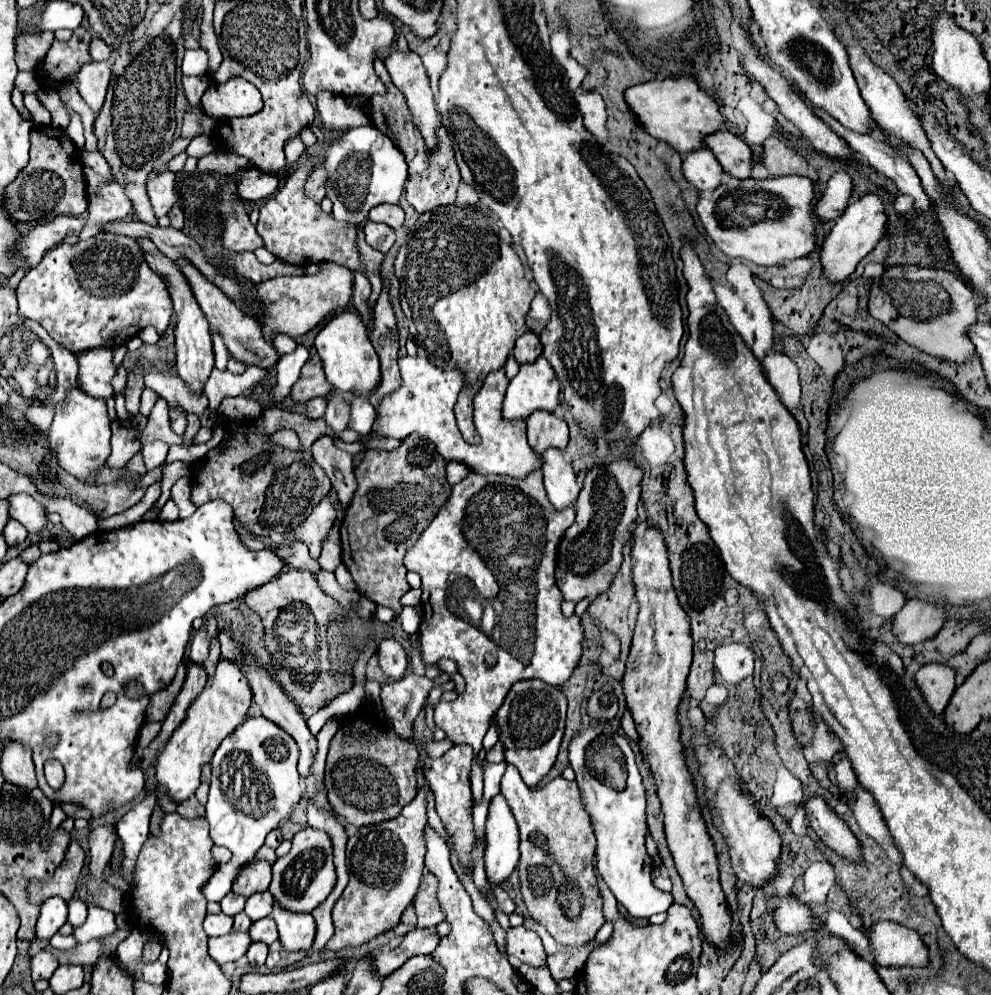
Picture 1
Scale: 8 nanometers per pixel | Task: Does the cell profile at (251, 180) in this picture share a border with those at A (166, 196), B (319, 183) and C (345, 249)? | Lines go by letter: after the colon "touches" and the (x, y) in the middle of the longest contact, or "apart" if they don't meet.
A: apart
B: apart
C: touches (269, 196)

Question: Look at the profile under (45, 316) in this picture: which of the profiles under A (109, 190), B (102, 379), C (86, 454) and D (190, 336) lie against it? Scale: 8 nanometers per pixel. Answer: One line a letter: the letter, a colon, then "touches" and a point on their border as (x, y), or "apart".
A: touches (81, 239)
B: touches (95, 347)
C: touches (66, 348)
D: touches (157, 275)

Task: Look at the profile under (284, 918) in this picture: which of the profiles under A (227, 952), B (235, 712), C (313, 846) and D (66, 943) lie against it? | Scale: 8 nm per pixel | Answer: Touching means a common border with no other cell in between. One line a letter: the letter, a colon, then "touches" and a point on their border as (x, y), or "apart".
A: apart
B: apart
C: touches (289, 909)
D: apart

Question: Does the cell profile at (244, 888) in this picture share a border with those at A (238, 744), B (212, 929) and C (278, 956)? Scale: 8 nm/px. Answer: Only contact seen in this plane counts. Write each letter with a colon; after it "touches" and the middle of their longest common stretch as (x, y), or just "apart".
A: touches (239, 872)
B: apart
C: apart

